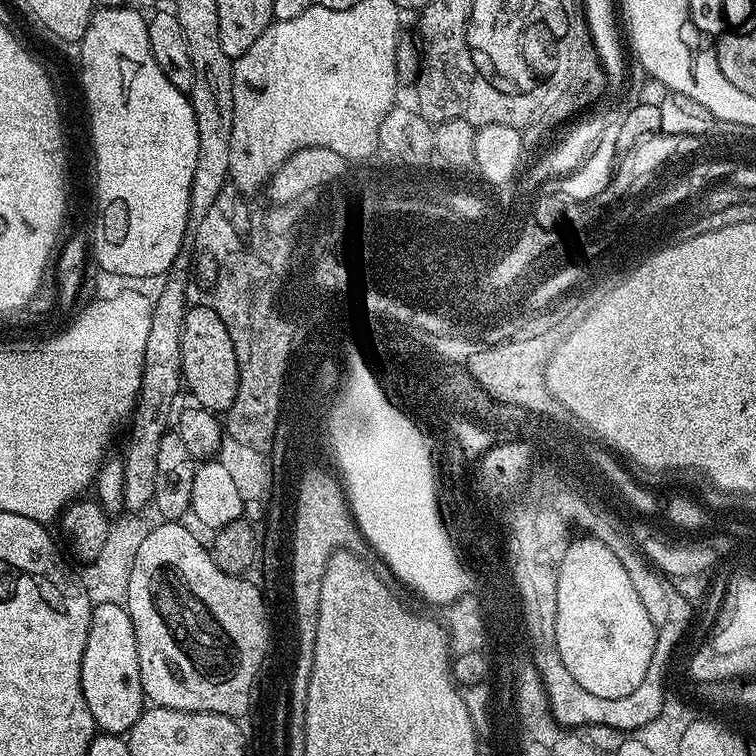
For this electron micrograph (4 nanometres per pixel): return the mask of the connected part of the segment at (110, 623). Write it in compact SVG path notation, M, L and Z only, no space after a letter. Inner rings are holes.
M106 602L93 607L80 681L86 706L100 732L124 736L144 713L146 697L138 666L138 642L134 622L124 604Z

